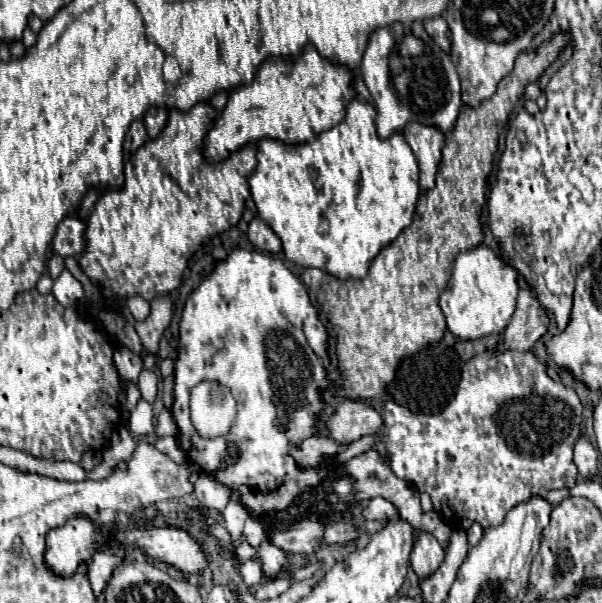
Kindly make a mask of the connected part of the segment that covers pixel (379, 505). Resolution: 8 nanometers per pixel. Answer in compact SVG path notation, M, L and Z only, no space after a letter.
M373 498L367 502L363 514L367 520L389 520L397 516L397 508L385 498Z

